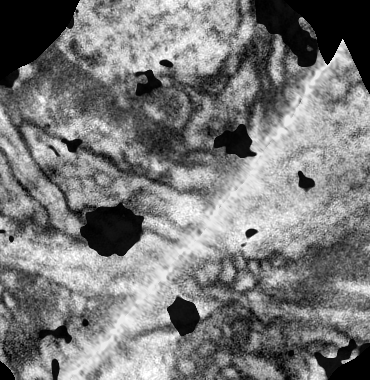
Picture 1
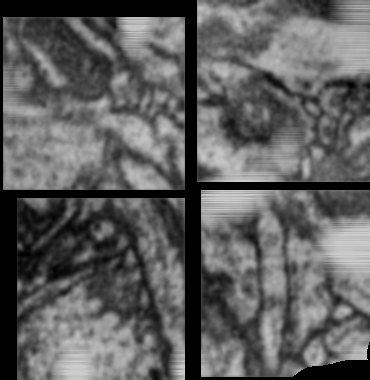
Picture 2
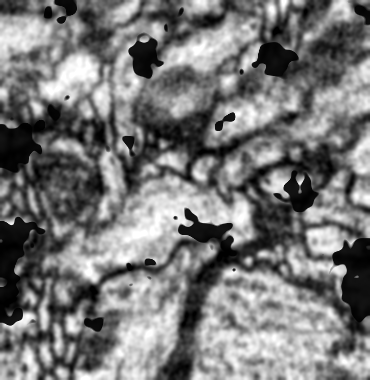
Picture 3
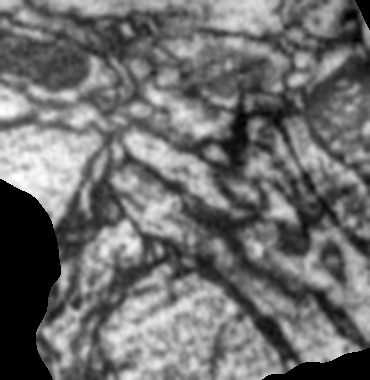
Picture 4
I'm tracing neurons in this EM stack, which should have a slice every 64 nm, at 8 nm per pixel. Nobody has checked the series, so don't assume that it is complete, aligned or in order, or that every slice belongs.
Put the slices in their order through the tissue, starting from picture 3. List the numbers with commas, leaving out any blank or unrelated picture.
3, 4, 2, 1

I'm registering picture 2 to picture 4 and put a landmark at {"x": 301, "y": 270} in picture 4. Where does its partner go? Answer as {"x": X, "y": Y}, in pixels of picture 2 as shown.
{"x": 239, "y": 324}

